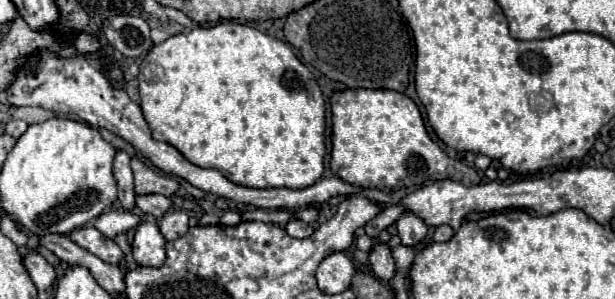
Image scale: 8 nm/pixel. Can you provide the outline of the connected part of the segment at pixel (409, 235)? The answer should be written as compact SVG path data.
M404 211L400 219L396 221L396 225L398 225L398 235L404 245L416 245L418 241L426 237L426 231L428 231L428 225L412 211Z

